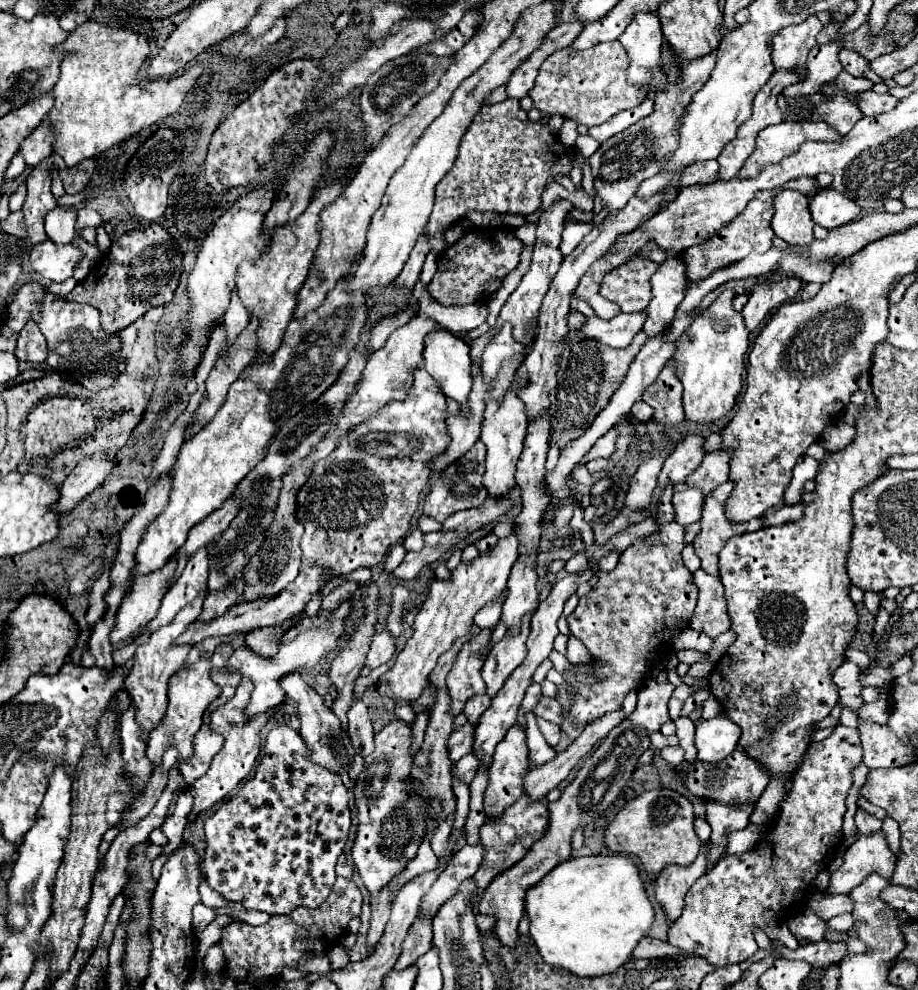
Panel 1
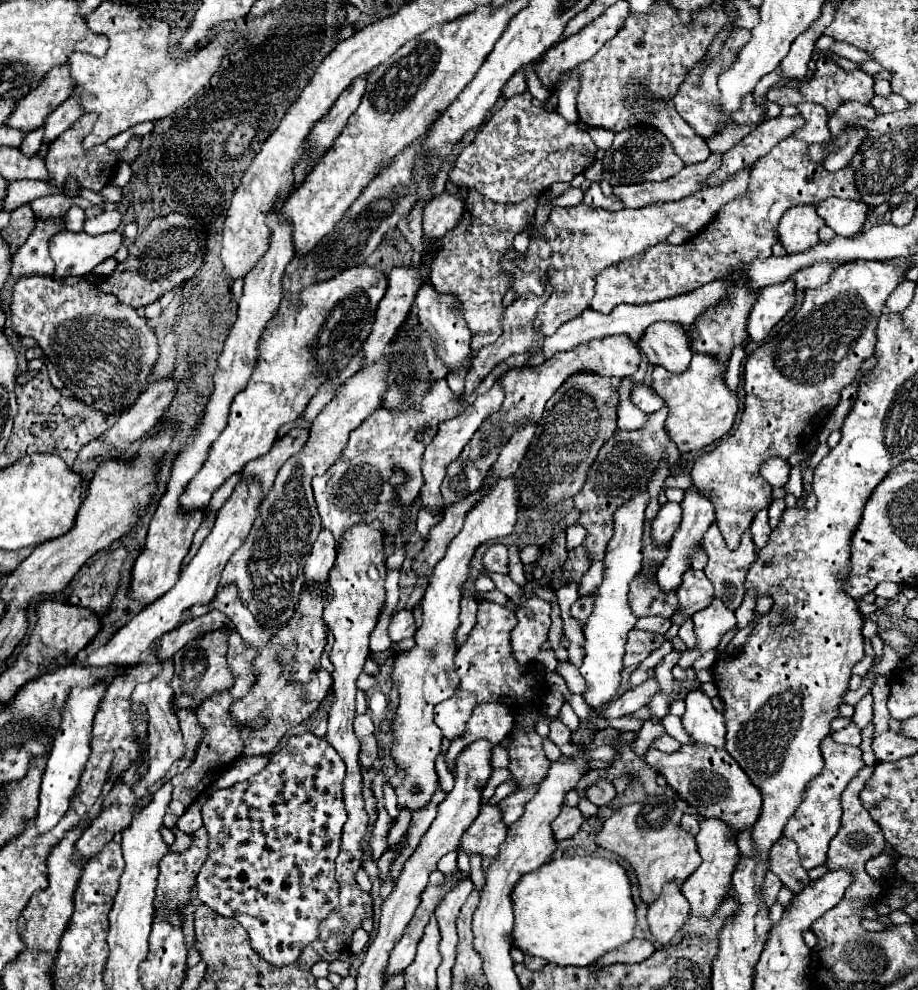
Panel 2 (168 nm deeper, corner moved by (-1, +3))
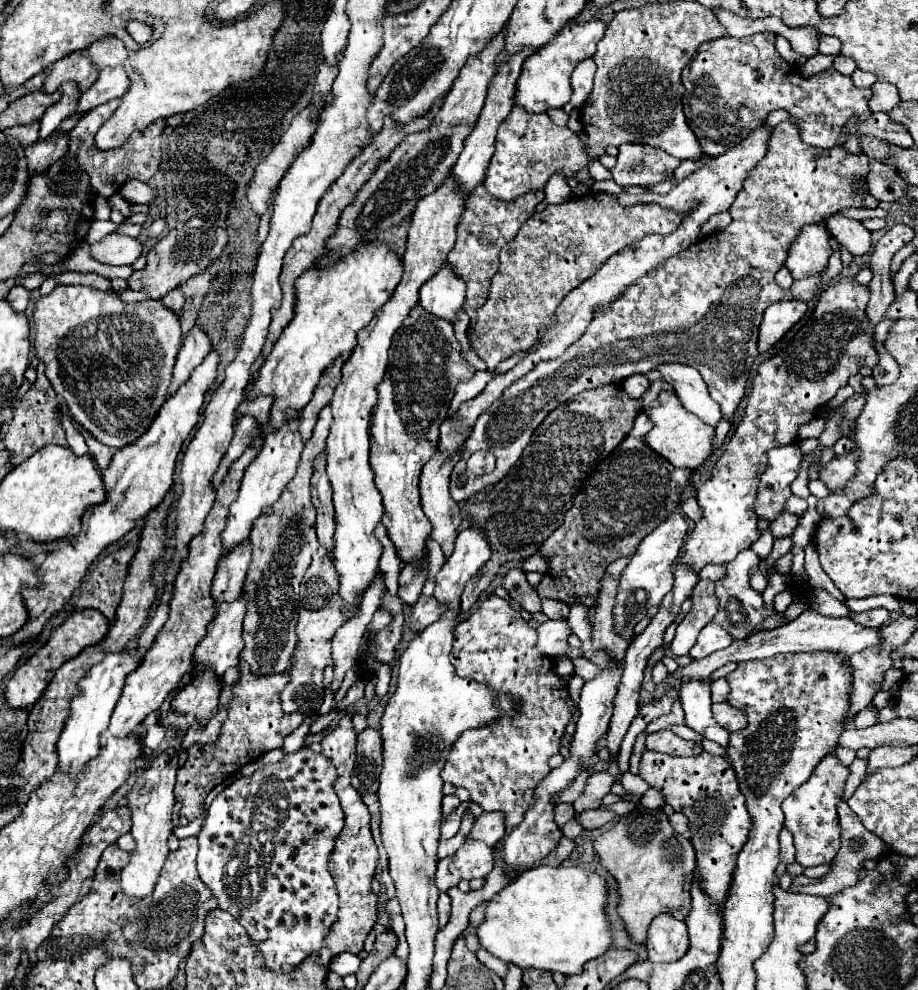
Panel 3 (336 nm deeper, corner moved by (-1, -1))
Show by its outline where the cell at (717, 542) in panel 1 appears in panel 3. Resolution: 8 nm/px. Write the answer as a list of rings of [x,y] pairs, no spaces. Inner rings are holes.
[[[742,550],[742,552],[738,552],[738,558],[724,564],[724,568],[726,568],[724,578],[716,580],[716,596],[720,600],[720,608],[718,608],[718,614],[714,616],[714,622],[720,622],[720,626],[724,626],[724,630],[732,638],[746,638],[754,630],[770,630],[774,626],[784,624],[782,614],[766,612],[762,596],[750,588],[750,572],[758,562],[760,562],[760,558],[756,552]]]

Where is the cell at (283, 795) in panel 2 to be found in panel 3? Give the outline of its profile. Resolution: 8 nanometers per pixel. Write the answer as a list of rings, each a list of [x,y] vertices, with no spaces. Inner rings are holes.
[[[302,746],[280,762],[266,764],[250,778],[234,780],[224,788],[210,804],[198,834],[200,880],[212,890],[218,908],[230,912],[246,928],[252,944],[264,956],[266,968],[276,974],[292,972],[306,956],[318,952],[330,926],[338,920],[338,890],[328,868],[334,840],[344,826],[344,814],[334,792],[336,778],[336,766],[324,754],[314,754]]]

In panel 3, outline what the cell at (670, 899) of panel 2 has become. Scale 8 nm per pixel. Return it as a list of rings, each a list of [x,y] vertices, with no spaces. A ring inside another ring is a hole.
[[[658,914],[648,928],[646,948],[652,962],[674,962],[682,958],[688,950],[686,922],[672,914]]]

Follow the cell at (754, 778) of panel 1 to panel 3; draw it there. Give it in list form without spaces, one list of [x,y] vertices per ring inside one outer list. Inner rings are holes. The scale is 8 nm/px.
[[[646,750],[640,762],[640,776],[652,788],[662,792],[666,804],[688,816],[702,886],[706,886],[706,894],[710,894],[714,902],[722,904],[726,900],[736,856],[746,844],[750,832],[750,812],[746,808],[746,798],[738,788],[734,770],[724,756],[712,756],[710,752],[680,758]]]

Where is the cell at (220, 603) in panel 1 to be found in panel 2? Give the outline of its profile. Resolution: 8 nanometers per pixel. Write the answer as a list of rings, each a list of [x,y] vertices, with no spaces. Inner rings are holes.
[[[388,358],[380,360],[378,366],[368,366],[346,380],[334,394],[332,402],[312,422],[310,438],[300,454],[290,458],[278,472],[270,494],[264,498],[260,518],[254,522],[246,542],[228,560],[220,584],[236,582],[244,606],[270,630],[284,626],[298,604],[298,596],[304,582],[304,564],[322,528],[310,480],[324,474],[342,454],[348,434],[356,430],[382,402],[386,390]]]

